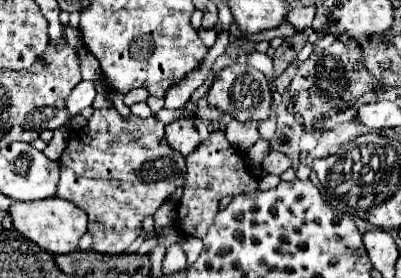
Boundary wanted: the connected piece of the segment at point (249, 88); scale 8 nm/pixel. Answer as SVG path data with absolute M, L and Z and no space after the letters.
M234 63L230 67L224 67L216 75L216 79L214 79L214 83L212 83L212 87L210 87L208 95L206 95L206 101L208 101L210 107L216 107L216 109L232 115L240 123L244 123L248 119L264 121L270 115L272 95L270 95L270 85L268 85L266 77L264 77L264 73L260 73L258 69L254 69L250 65Z

